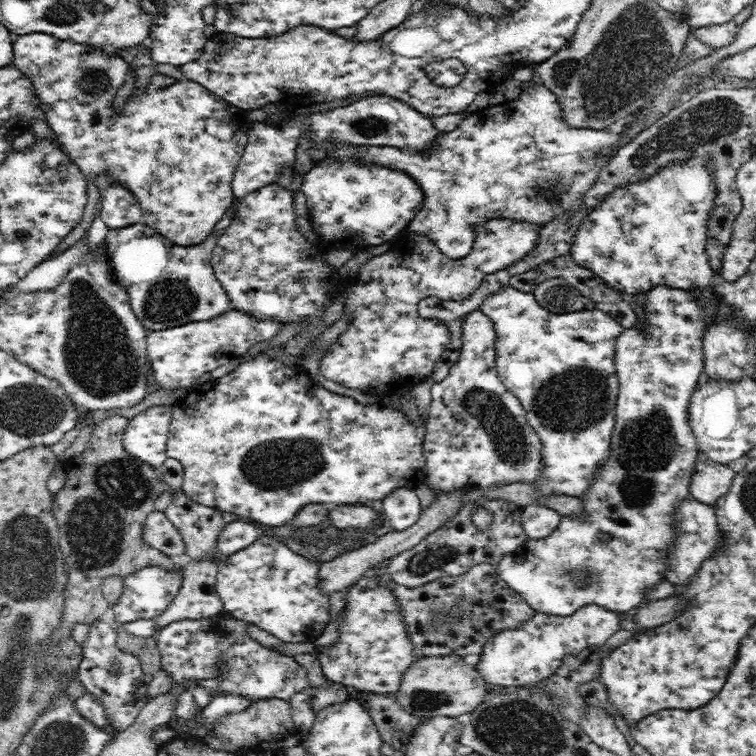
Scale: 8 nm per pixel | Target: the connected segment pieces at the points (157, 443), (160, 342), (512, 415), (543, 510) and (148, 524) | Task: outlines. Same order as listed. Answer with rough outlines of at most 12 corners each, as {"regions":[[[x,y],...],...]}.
{"regions":[[[171,405],[135,414],[124,450],[159,470],[167,459]],[[229,309],[151,331],[150,373],[193,387],[282,323]],[[474,310],[431,388],[435,493],[541,482],[542,441]],[[535,503],[523,508],[528,539],[550,536],[560,524],[557,512]],[[164,512],[146,518],[142,541],[168,557],[186,552]]]}

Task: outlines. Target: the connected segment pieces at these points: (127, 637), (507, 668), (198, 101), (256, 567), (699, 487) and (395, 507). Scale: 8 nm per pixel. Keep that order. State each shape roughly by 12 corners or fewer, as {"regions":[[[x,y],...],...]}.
{"regions":[[[118,627],[122,652],[134,654],[147,683],[162,669],[155,637],[140,638]],[[588,604],[488,638],[477,664],[495,688],[536,686],[568,654],[604,644],[618,613]],[[32,32],[13,64],[62,149],[200,244],[254,124],[199,82]],[[262,534],[218,563],[223,611],[283,642],[330,623],[319,563]],[[699,451],[691,498],[715,506],[729,492],[734,470]],[[394,490],[382,502],[394,531],[414,525],[423,514],[419,497]]]}

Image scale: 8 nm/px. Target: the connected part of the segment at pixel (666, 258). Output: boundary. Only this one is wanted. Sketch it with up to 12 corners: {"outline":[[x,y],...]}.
{"outline":[[708,157],[615,188],[569,255],[624,296],[716,278]]}

